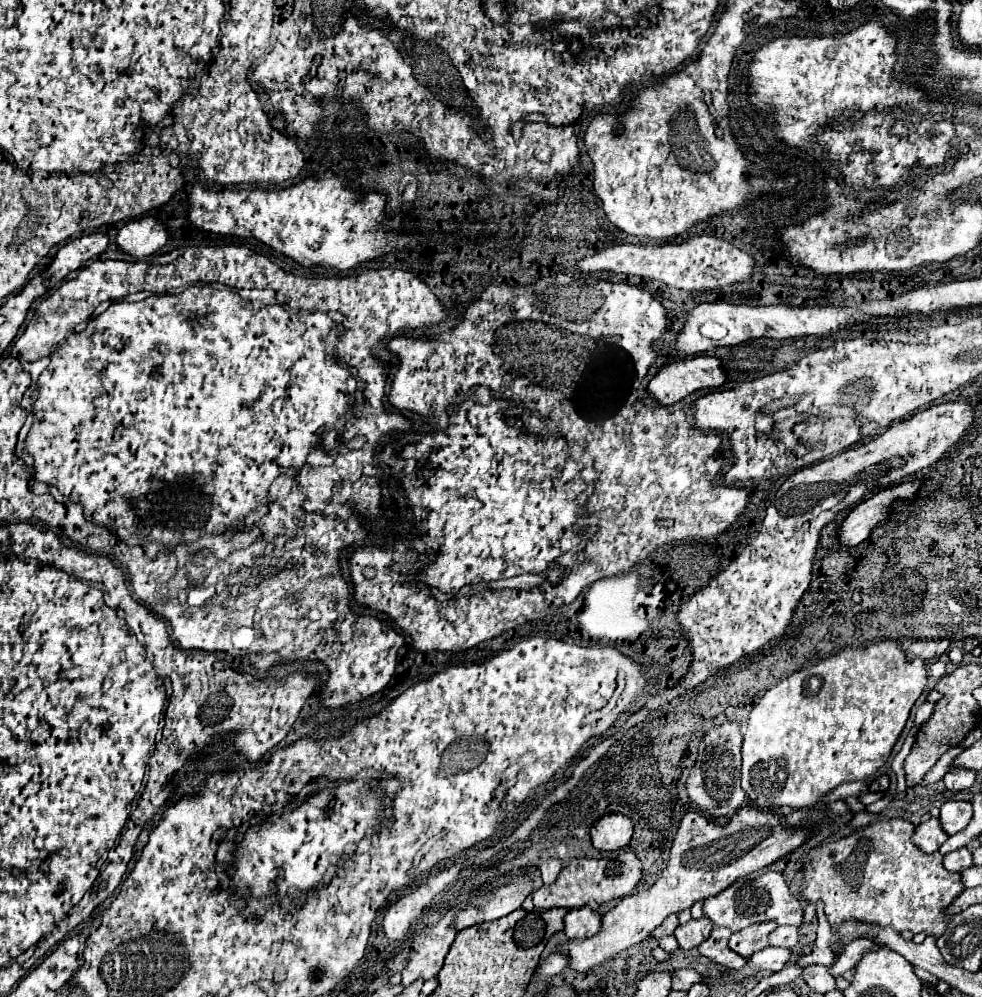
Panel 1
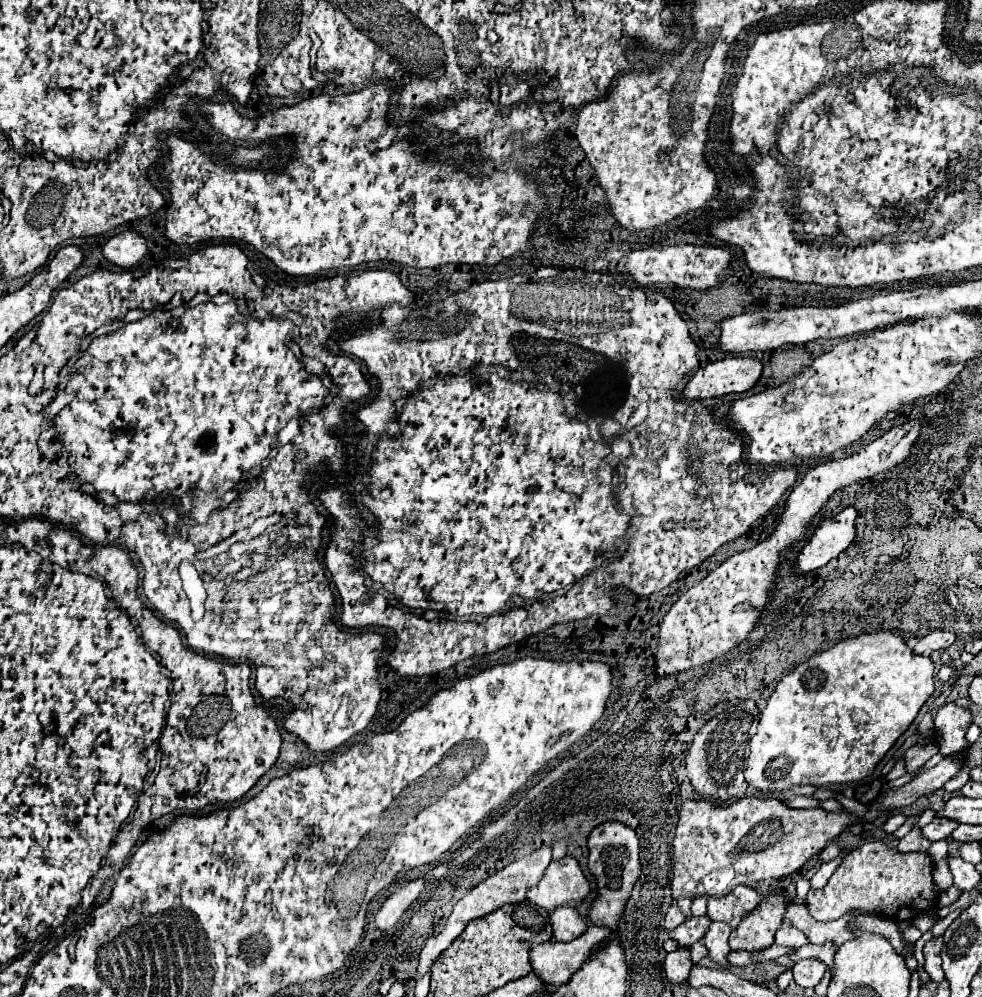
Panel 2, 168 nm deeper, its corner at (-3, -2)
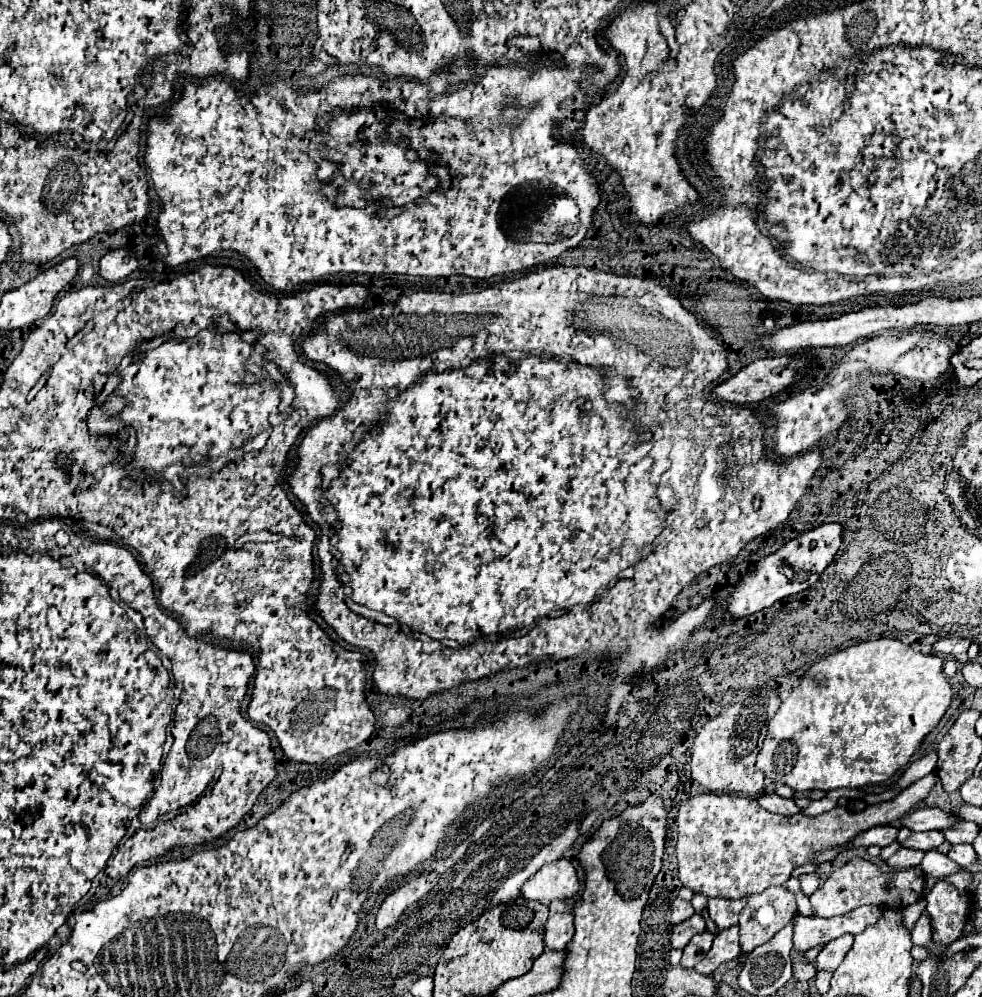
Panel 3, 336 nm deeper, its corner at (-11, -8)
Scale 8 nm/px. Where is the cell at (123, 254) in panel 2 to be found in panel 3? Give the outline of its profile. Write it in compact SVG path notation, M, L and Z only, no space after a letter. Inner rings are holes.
M110 250L100 260L100 276L108 282L118 282L138 268L138 258L126 250Z

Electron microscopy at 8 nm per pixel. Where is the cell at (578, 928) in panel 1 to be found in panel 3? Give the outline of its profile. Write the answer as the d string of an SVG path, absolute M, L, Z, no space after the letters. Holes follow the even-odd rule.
M562 912L562 914L552 914L546 922L544 930L544 944L550 950L564 950L566 944L574 936L574 924L572 924L572 914Z

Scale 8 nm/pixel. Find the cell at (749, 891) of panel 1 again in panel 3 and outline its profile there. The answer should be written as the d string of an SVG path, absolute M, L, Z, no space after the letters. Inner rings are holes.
M712 898L708 900L710 918L716 922L718 928L730 928L738 922L738 914L744 908L746 898L740 900L726 900L726 898Z

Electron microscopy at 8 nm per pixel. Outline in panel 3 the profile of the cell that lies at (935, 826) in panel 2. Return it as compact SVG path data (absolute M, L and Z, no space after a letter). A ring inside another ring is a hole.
M938 830L932 832L918 832L918 834L910 834L902 846L904 848L914 848L914 850L932 850L938 848L944 842L944 836Z

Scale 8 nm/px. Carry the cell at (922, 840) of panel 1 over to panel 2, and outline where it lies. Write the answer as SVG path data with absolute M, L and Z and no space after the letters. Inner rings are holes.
M914 828L912 832L908 832L900 844L898 850L900 852L926 852L926 848L930 846L930 840L924 840L924 836L920 836L920 828Z

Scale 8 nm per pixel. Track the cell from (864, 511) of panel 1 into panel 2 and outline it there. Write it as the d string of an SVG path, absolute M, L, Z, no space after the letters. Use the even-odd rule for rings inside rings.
M852 506L844 508L832 518L824 518L816 528L812 540L798 554L796 574L812 572L844 552L856 538L856 518L858 512Z

